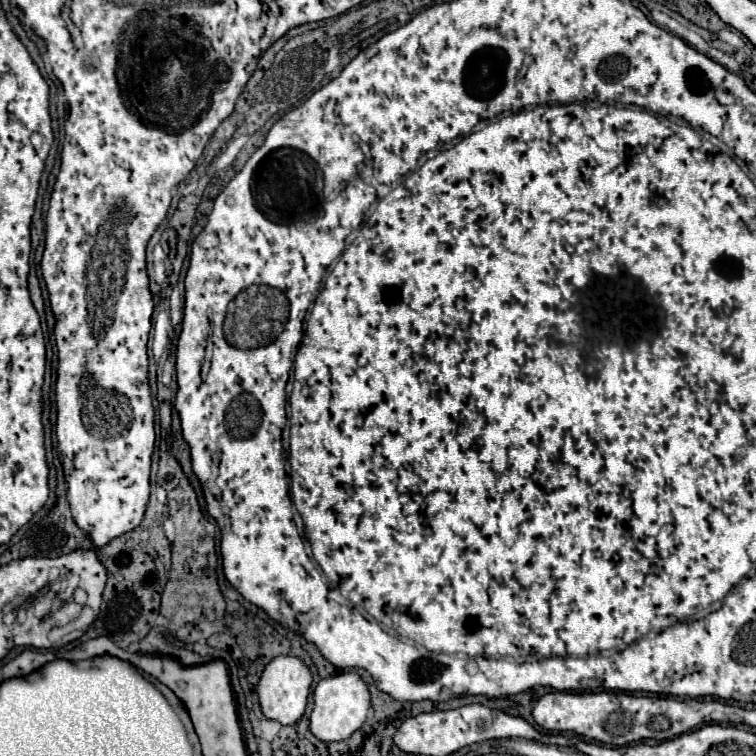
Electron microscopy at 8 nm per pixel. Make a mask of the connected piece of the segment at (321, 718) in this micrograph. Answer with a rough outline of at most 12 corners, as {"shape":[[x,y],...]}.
{"shape":[[356,673],[314,689],[310,731],[324,743],[362,727],[370,691]]}

